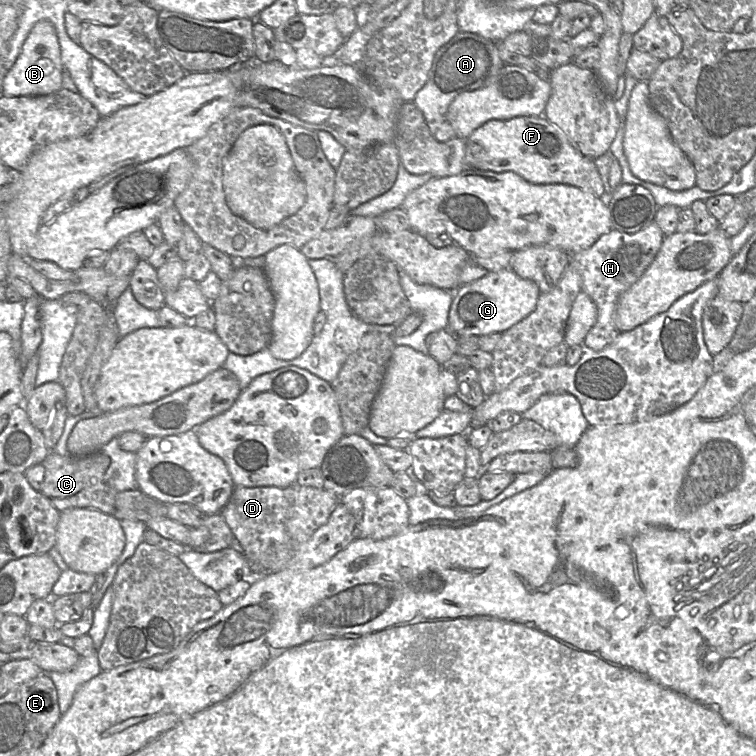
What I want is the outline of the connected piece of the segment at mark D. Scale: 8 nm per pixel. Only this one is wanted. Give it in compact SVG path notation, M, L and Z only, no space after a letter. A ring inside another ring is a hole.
M236 486L227 505L221 510L236 538L234 549L240 549L254 576L264 576L284 569L307 570L329 561L338 552L359 538L353 514L341 502L328 521L304 543L296 543L286 530L288 510L293 502L293 487Z

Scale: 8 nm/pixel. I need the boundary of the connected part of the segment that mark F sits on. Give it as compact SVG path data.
M518 116L508 120L490 120L483 124L478 129L465 139L465 167L468 169L476 169L483 171L492 171L492 172L514 172L524 178L526 181L532 184L552 184L552 183L561 183L568 184L583 190L589 191L598 197L602 197L604 194L604 186L601 180L601 177L597 171L594 160L583 156L579 151L577 151L572 144L569 142L568 138L564 132L555 124L551 123L545 116Z

